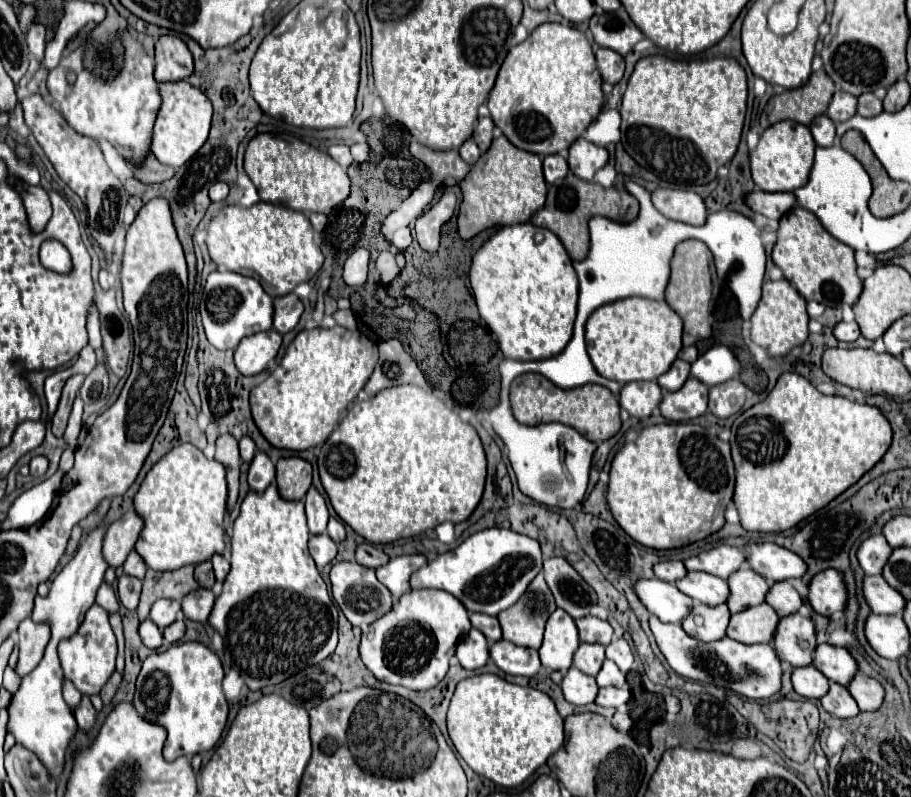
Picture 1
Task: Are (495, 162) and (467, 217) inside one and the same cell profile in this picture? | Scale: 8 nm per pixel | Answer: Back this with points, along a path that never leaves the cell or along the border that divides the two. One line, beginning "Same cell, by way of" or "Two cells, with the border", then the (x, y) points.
Same cell, by way of (486, 190)

